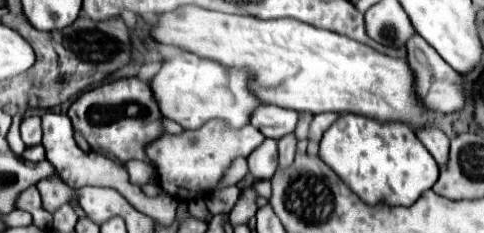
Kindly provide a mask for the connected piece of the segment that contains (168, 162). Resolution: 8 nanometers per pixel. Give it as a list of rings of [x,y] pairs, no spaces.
[[[205,123],[197,131],[185,131],[181,135],[163,135],[163,139],[157,139],[155,143],[151,143],[151,147],[147,147],[147,155],[155,159],[159,187],[175,199],[191,201],[197,199],[201,193],[211,191],[235,157],[247,157],[263,141],[265,137],[251,125],[239,131],[227,131],[223,123]]]

